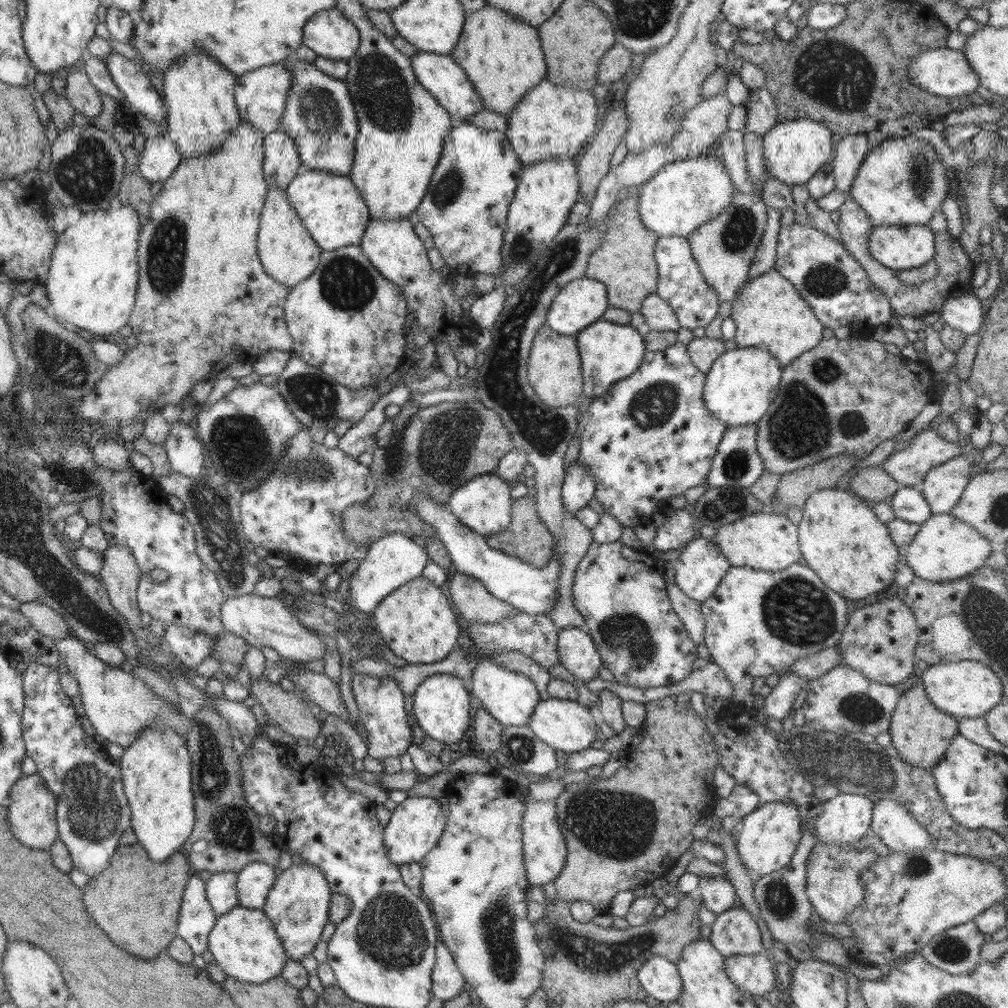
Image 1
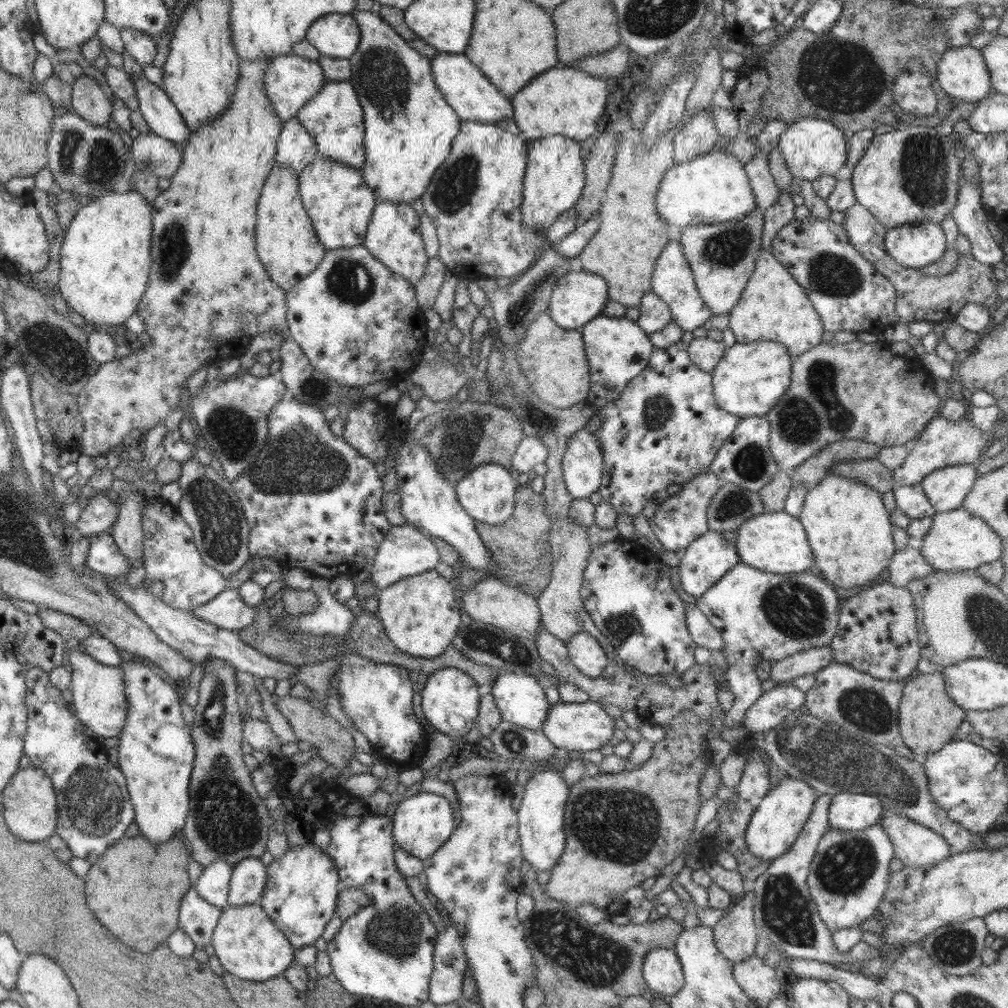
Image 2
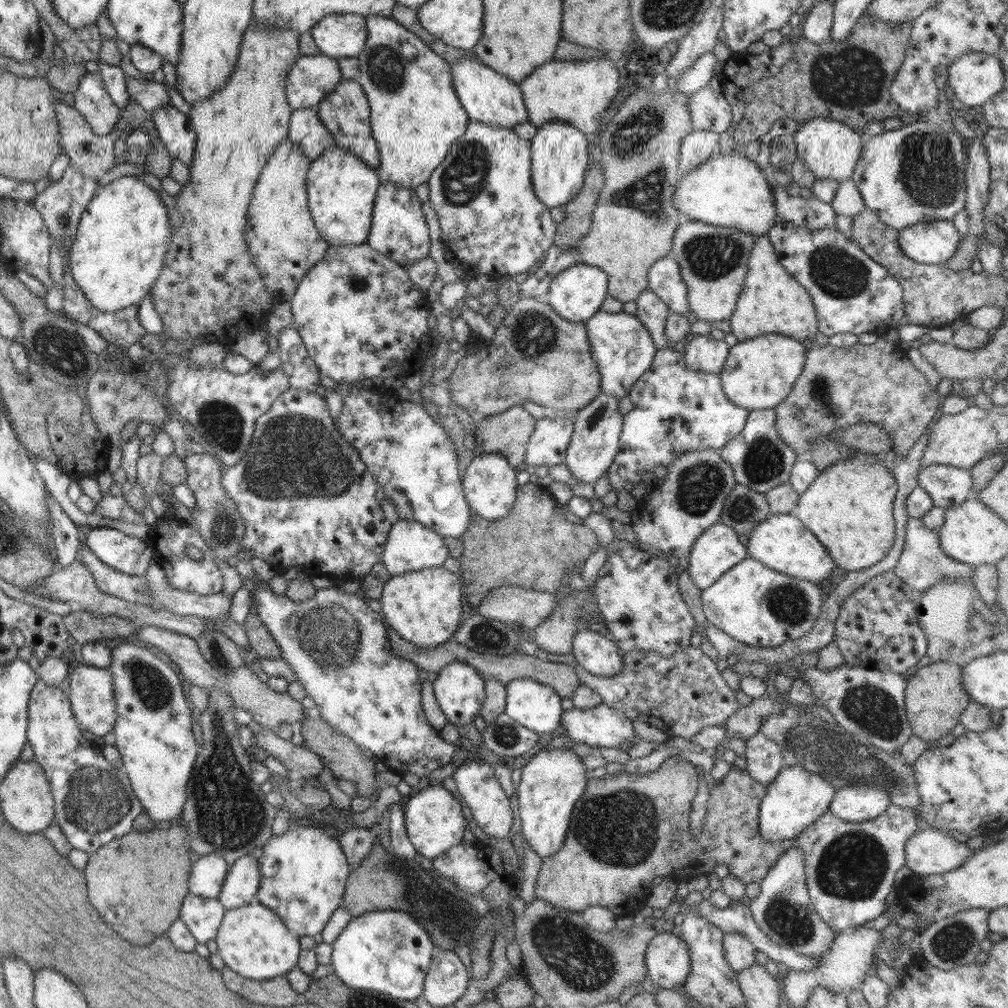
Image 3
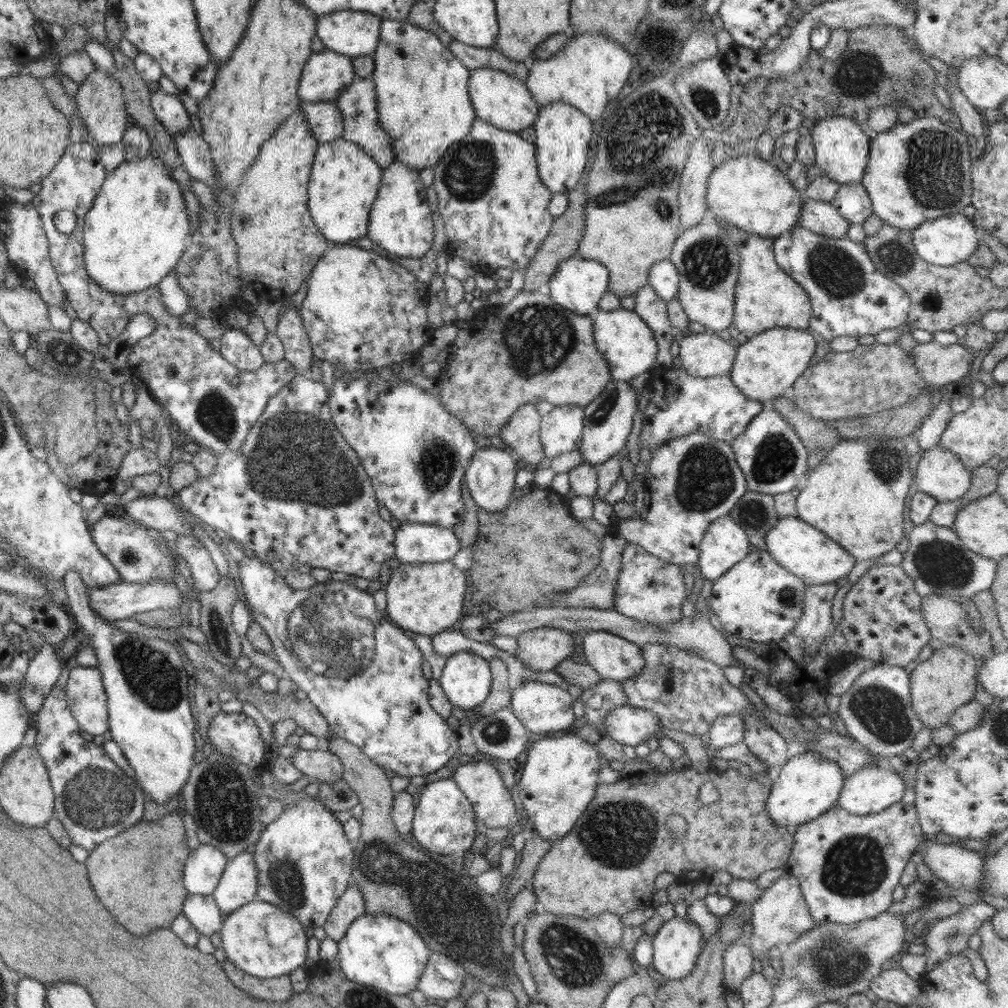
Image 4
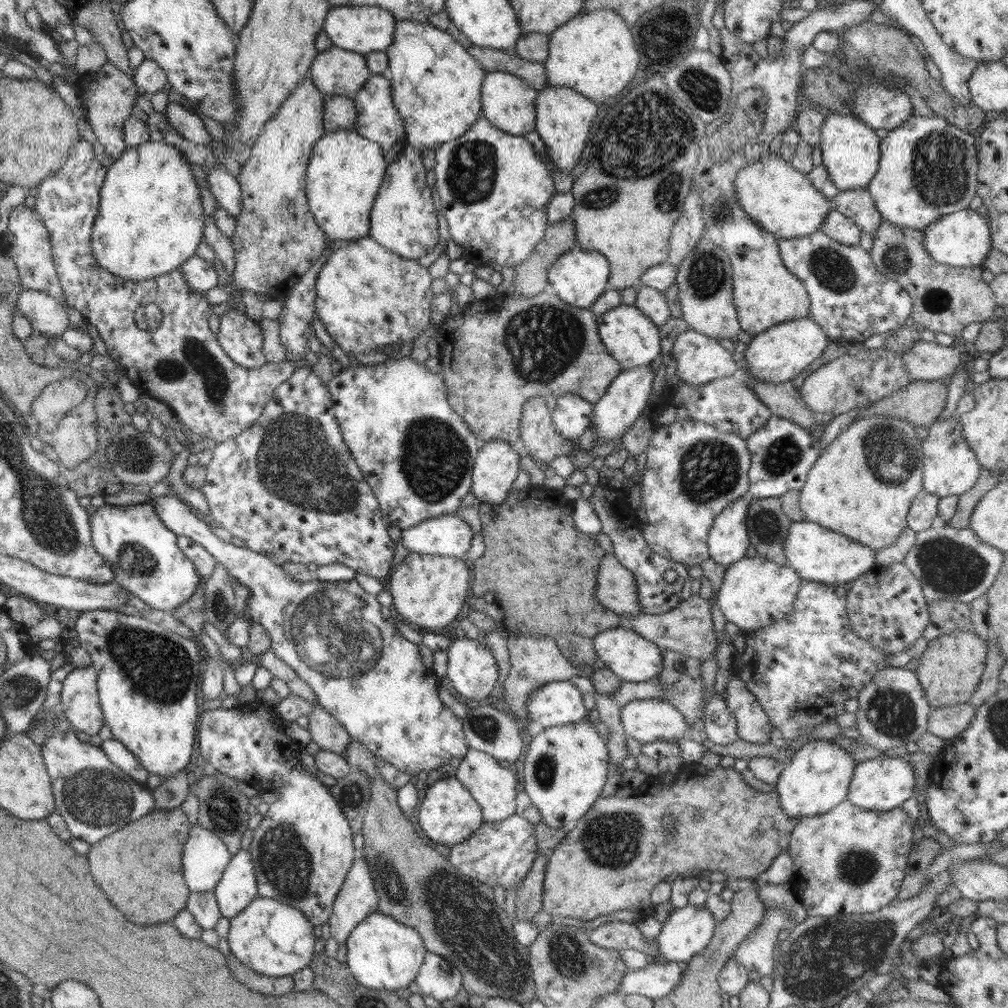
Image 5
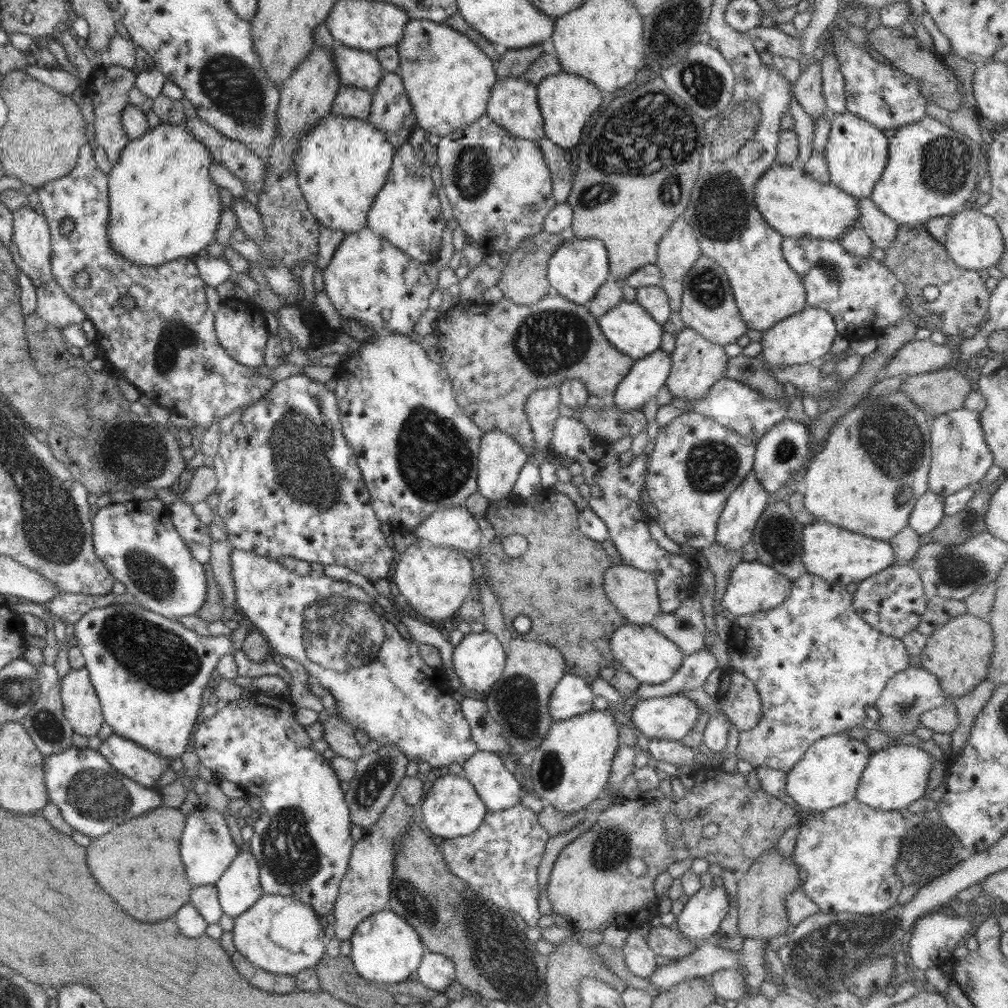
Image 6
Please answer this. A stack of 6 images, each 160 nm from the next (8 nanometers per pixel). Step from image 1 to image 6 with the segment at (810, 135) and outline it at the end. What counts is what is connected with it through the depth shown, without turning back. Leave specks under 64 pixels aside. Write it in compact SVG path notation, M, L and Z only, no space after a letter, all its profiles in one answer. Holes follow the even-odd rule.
M847 112L830 116L832 130L822 152L829 168L830 184L856 199L868 198L888 162L889 138L870 122Z

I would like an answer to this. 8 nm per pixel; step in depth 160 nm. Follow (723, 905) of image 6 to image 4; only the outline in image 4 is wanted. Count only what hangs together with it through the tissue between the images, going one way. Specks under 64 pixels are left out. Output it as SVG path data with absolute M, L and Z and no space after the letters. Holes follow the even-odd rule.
M673 917L653 935L651 971L660 979L680 980L696 965L704 942L700 928L685 917Z

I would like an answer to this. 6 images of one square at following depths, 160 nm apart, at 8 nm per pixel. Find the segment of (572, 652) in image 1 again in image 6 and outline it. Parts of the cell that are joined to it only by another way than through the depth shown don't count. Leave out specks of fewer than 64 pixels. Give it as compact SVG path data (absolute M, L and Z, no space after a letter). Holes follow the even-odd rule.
M626 623L619 626L609 638L613 657L640 683L654 684L670 680L682 666L683 652L675 642L658 632L651 624Z

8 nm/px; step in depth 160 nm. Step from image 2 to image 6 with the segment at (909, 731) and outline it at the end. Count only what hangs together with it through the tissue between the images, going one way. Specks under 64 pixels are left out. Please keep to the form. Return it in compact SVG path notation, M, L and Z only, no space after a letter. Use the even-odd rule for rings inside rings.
M963 614L934 629L927 637L925 648L919 654L922 669L936 675L940 688L946 694L961 697L986 679L993 660L994 633L988 622Z

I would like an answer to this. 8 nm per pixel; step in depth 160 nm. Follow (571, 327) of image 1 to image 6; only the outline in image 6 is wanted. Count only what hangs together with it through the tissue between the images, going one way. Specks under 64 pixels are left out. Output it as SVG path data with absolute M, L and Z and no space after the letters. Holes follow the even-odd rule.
M567 235L558 250L550 258L547 279L558 294L579 305L585 305L595 297L598 289L611 279L609 258L606 247L597 238L580 240L575 235Z

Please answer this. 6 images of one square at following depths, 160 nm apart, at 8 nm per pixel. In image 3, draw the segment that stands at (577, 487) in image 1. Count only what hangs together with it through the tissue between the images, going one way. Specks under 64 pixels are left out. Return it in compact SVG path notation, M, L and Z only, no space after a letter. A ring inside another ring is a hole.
M601 392L582 410L574 413L573 433L566 449L564 463L578 482L593 485L607 474L607 470L616 458L623 419L622 413L618 411L619 399Z

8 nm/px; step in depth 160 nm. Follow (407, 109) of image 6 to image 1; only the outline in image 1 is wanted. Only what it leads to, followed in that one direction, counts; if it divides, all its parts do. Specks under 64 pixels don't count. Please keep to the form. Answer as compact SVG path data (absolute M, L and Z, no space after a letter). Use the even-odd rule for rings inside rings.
M295 57L284 62L294 73L294 86L288 92L286 112L280 118L279 129L293 138L301 164L307 170L347 176L354 162L355 138L359 130L356 109L344 80L328 76L313 63Z

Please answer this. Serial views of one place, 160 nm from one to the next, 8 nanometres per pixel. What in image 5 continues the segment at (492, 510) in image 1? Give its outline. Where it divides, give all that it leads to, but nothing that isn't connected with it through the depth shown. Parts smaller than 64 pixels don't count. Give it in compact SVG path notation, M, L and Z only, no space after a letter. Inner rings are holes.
M504 440L481 442L473 464L471 493L481 502L498 505L513 492L520 455Z

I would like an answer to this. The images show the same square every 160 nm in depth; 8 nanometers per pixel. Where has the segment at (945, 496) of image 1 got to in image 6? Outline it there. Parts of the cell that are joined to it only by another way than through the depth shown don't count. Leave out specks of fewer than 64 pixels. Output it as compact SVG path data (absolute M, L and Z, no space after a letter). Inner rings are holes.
M964 406L933 417L930 431L931 463L928 486L934 494L948 496L985 478L994 457L984 438L979 412Z

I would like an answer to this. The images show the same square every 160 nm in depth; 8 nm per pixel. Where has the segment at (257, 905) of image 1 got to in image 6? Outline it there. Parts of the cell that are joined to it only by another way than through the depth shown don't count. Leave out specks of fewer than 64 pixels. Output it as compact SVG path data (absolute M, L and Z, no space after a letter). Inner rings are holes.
M248 849L238 853L215 887L223 914L237 917L246 912L264 893L254 855Z

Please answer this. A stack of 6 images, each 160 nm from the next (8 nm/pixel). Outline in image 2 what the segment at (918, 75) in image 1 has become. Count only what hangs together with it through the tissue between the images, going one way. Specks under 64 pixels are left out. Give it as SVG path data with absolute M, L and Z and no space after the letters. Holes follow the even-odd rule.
M972 46L951 48L942 54L938 62L938 84L948 97L955 97L964 102L977 103L988 97L989 92L994 92L982 50L976 50Z

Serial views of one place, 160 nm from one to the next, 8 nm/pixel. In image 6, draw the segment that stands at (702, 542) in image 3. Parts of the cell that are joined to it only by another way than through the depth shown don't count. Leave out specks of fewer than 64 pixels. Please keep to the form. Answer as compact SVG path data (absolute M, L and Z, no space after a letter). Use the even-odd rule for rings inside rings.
M751 470L727 498L718 519L716 542L726 551L738 551L751 542L754 528L770 494Z

